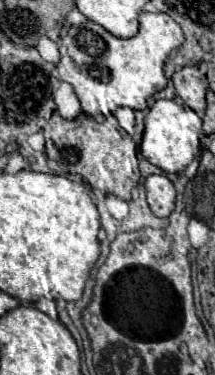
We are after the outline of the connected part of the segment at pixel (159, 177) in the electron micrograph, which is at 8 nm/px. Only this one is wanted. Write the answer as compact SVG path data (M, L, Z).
M152 174L146 178L144 186L146 186L150 210L160 218L170 216L170 212L174 210L174 202L176 202L176 190L172 182L164 174Z

